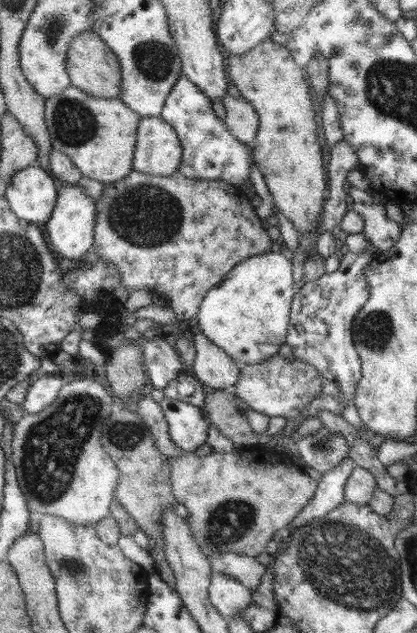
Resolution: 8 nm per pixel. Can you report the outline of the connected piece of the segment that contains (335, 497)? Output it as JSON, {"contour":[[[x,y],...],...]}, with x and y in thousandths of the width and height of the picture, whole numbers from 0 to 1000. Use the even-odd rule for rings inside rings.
{"contour":[[[830,720],[813,733],[775,747],[767,761],[758,765],[746,795],[717,812],[717,818],[707,818],[707,825],[683,833],[679,850],[686,850],[705,834],[746,825],[746,820],[775,817],[825,793],[823,768],[847,738],[851,738],[849,728]]]}

